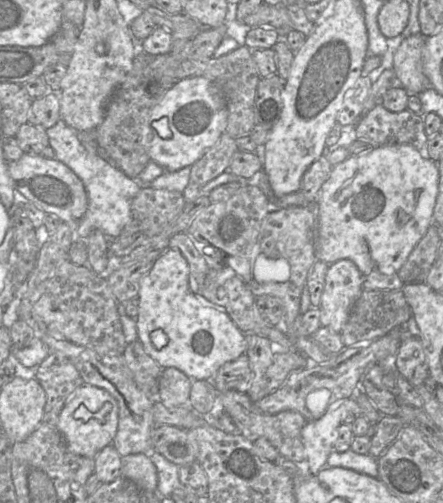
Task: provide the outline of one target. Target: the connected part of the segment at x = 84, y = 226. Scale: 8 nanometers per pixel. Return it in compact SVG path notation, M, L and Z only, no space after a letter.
M62 119L46 129L46 133L56 159L68 166L80 178L87 192L88 208L75 228L76 239L85 240L96 229L108 238L118 237L133 219L131 203L141 187L106 157L90 153L82 144L78 131L69 127Z

